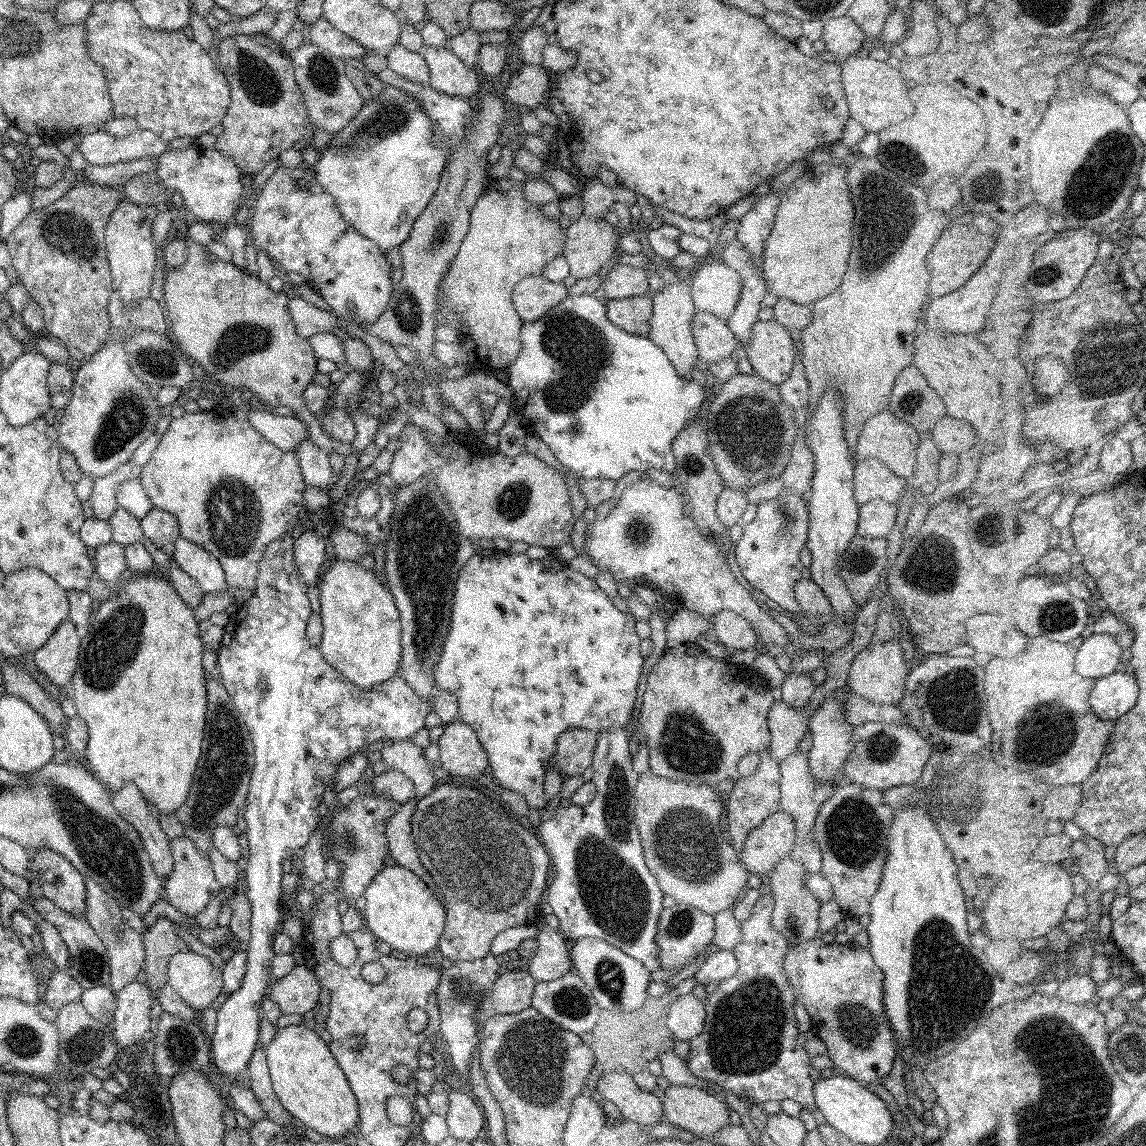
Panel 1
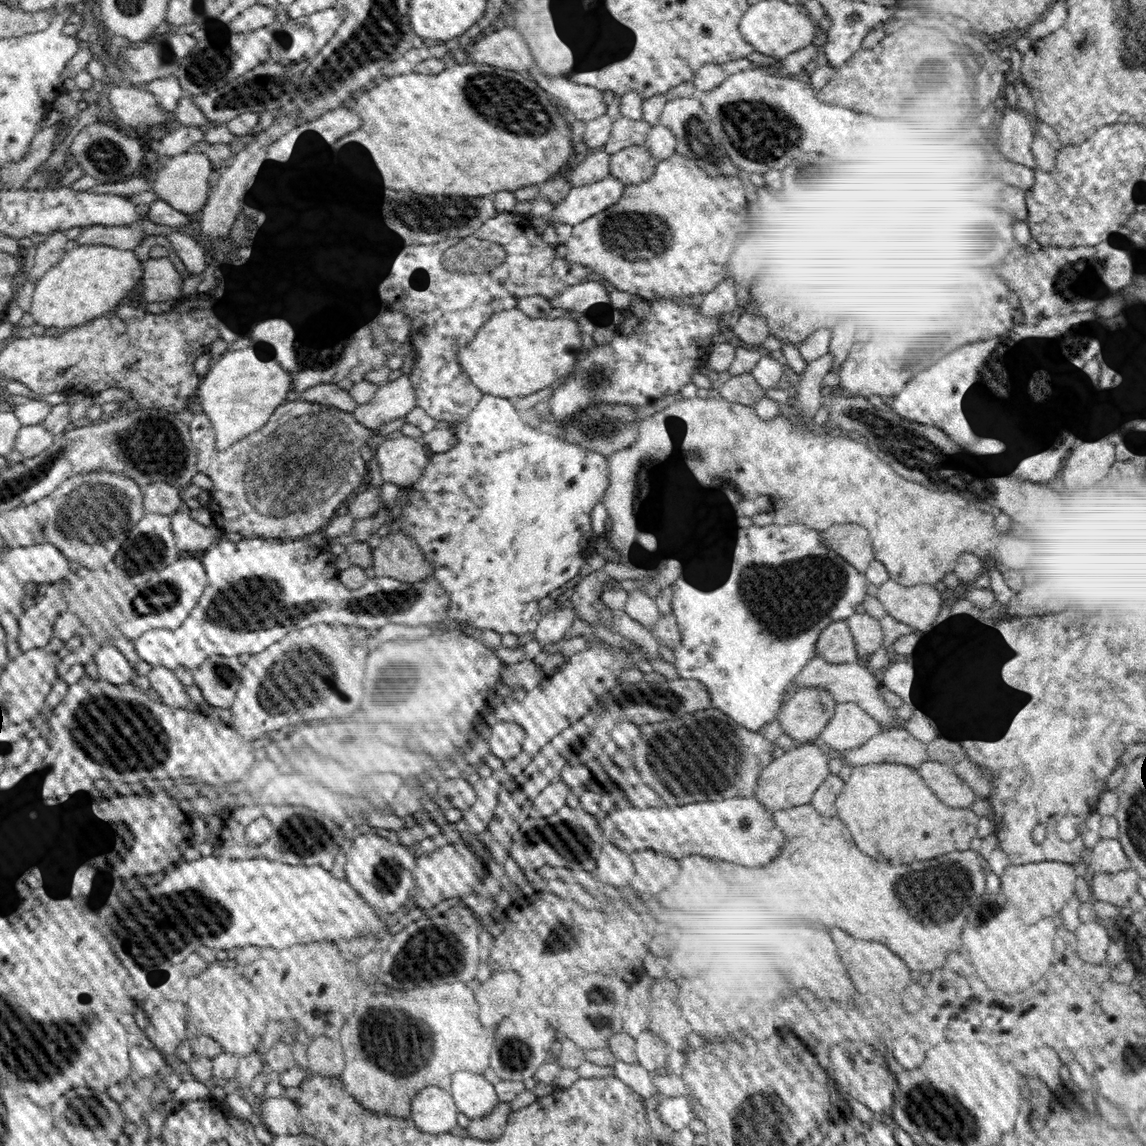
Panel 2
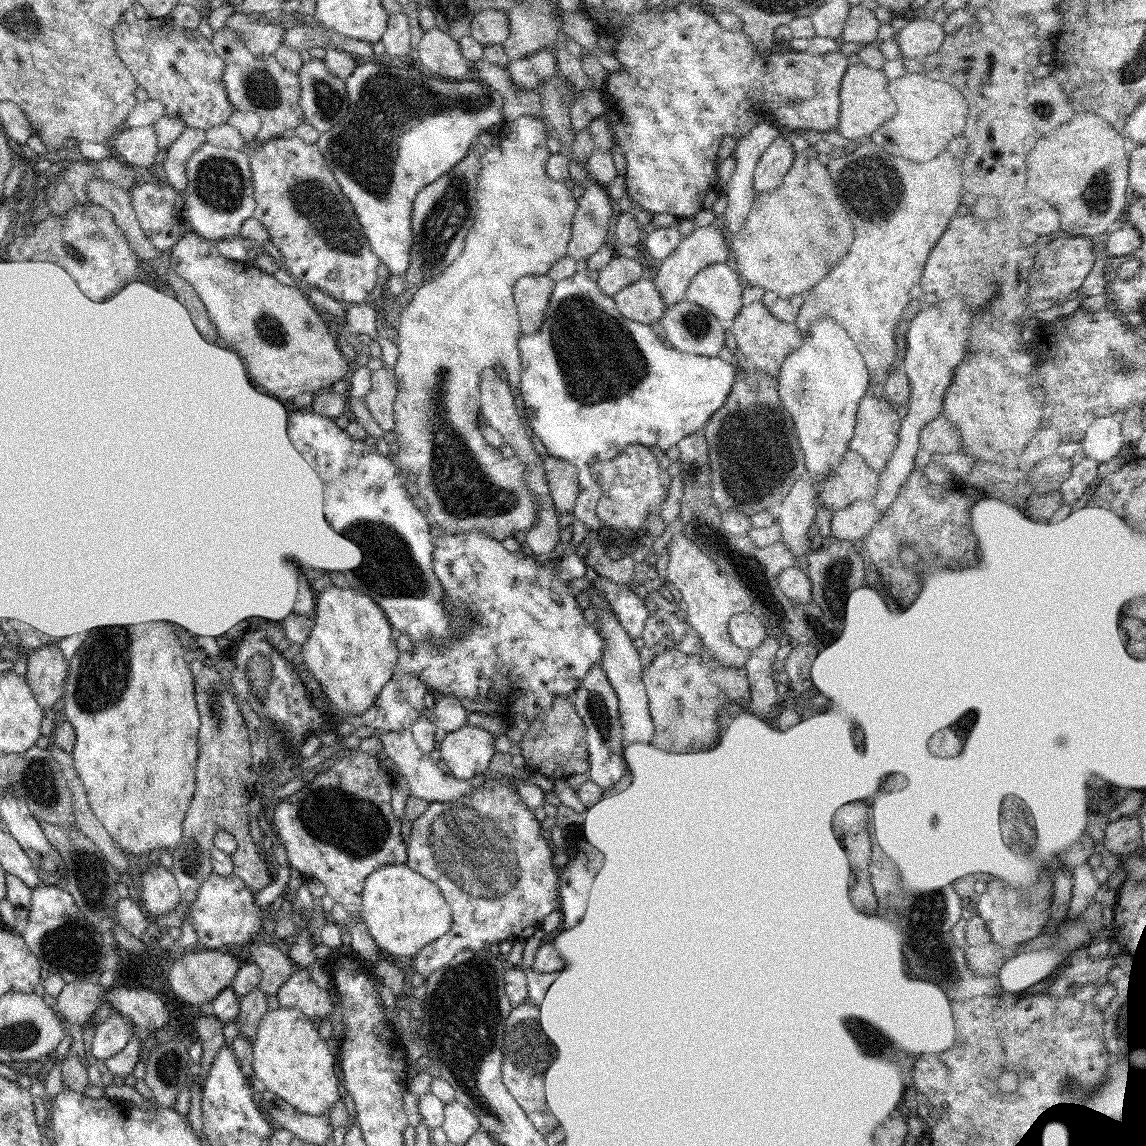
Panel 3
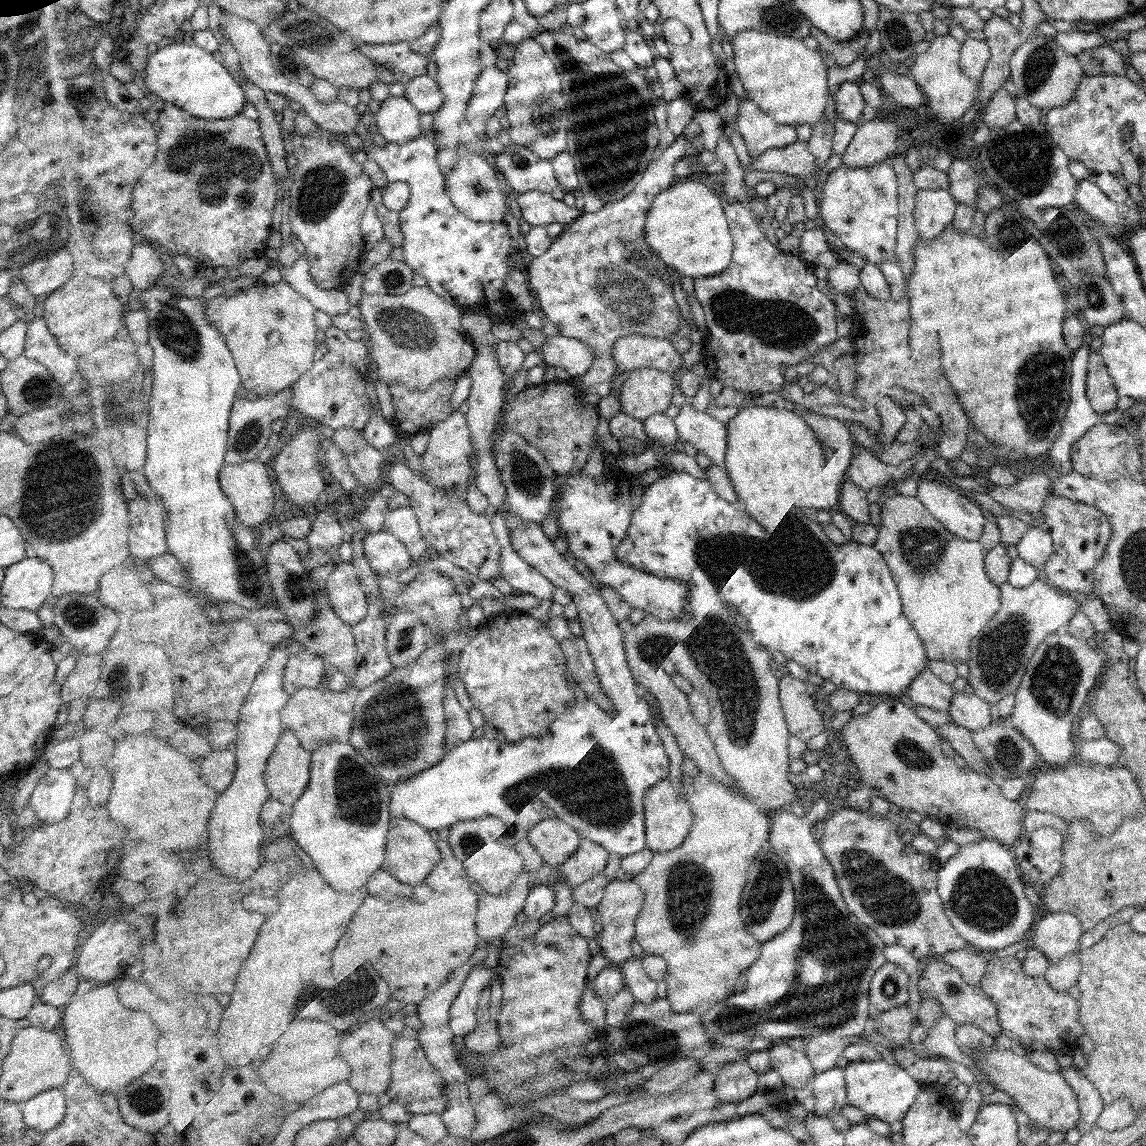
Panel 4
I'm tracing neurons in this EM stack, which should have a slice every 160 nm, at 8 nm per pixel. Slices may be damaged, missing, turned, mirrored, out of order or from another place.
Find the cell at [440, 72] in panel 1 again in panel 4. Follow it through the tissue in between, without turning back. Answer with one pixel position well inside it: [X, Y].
[794, 1068]

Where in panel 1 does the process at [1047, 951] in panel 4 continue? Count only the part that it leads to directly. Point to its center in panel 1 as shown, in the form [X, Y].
[99, 149]

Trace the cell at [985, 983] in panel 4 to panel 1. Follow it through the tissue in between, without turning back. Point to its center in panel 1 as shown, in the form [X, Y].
[171, 86]

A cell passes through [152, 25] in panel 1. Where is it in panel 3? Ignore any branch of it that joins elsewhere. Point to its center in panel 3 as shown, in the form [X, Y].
[158, 4]

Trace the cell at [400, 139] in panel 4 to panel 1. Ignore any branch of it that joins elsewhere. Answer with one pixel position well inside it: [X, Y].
[687, 1014]

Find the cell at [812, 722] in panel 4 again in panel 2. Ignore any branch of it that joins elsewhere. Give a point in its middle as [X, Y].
[741, 389]

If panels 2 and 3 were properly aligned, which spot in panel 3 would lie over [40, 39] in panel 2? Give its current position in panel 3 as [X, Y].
[60, 1127]

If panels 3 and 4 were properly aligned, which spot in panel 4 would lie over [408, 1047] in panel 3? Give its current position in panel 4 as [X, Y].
[663, 95]

